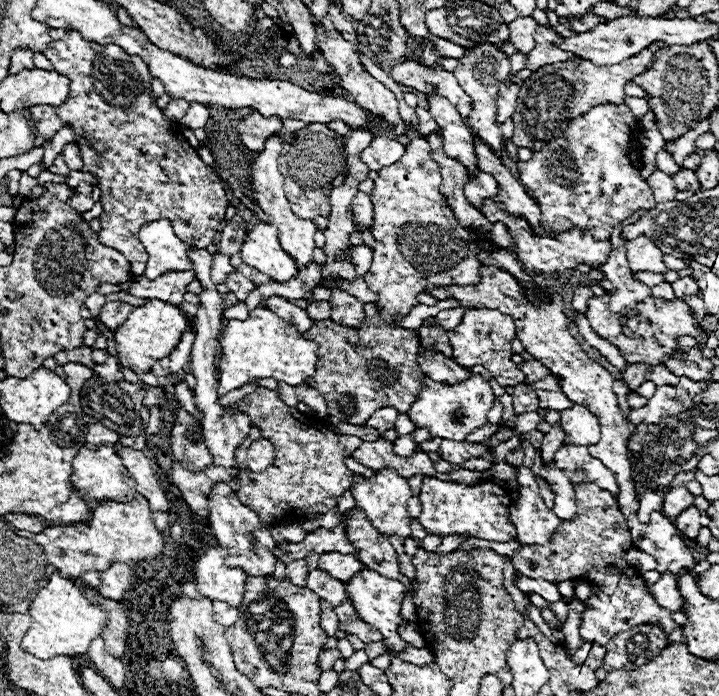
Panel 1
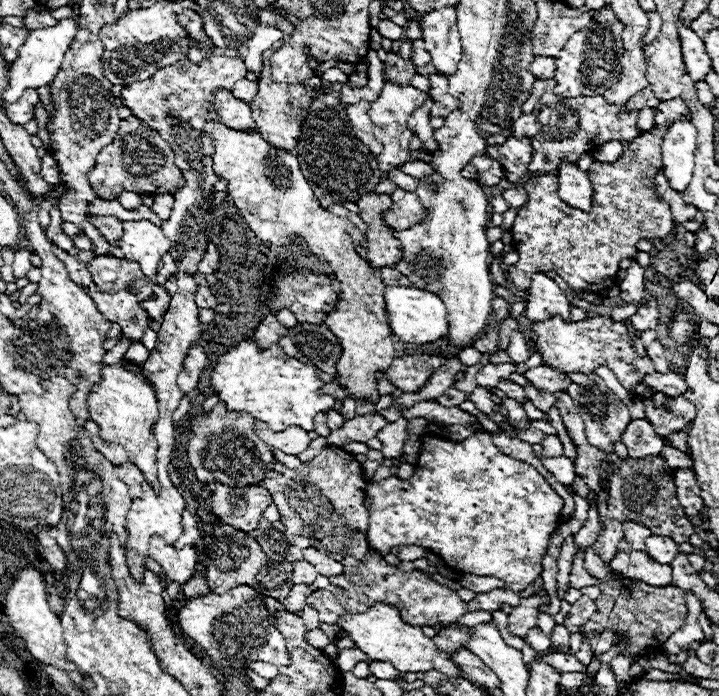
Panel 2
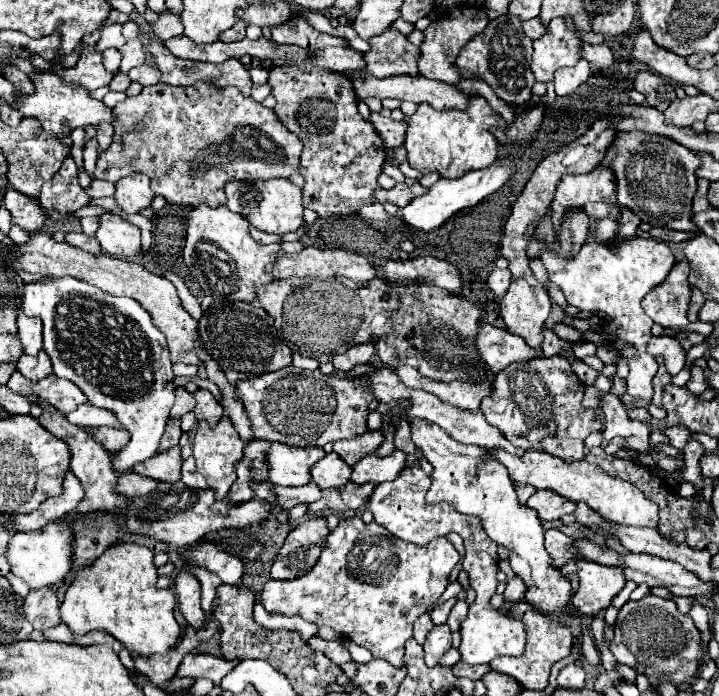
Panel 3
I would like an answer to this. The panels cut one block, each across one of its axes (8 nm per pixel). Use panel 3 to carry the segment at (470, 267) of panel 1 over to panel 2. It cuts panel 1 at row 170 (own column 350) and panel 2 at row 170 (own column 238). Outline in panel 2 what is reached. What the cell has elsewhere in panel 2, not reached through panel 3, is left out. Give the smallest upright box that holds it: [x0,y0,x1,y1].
[370,82,428,178]

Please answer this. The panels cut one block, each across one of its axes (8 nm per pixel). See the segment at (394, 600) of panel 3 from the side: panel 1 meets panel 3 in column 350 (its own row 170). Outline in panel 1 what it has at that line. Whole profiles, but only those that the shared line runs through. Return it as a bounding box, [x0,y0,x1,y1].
[518,104,656,240]

